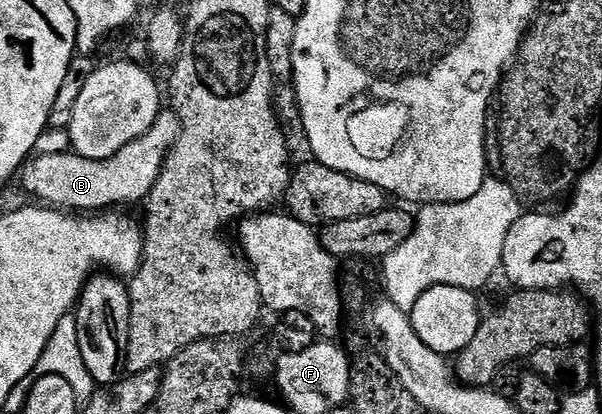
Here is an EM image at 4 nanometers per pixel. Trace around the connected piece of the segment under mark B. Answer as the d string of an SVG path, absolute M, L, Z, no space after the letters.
M164 108L145 134L130 140L130 144L114 152L114 156L84 158L75 152L37 153L36 158L30 159L25 166L23 163L18 182L24 185L26 193L36 197L33 199L68 212L104 212L109 208L124 208L127 202L140 204L147 198L150 188L154 188L164 166L164 158L179 138L178 116L175 110Z

